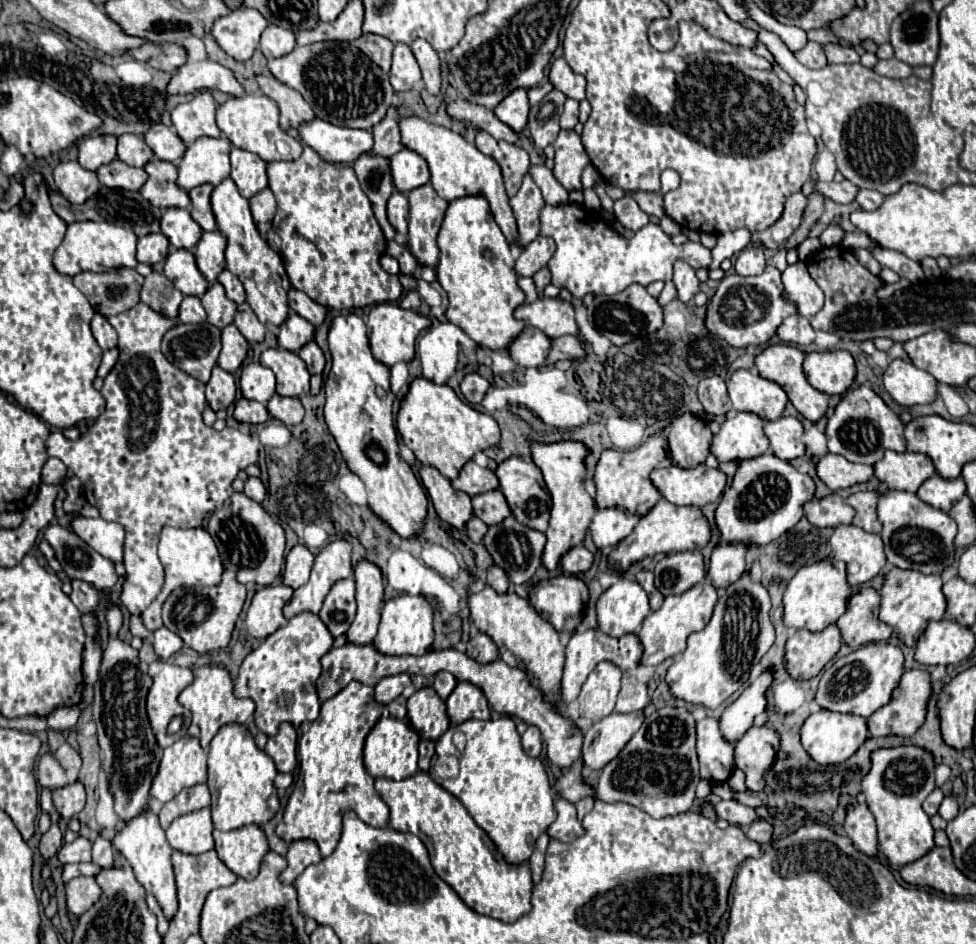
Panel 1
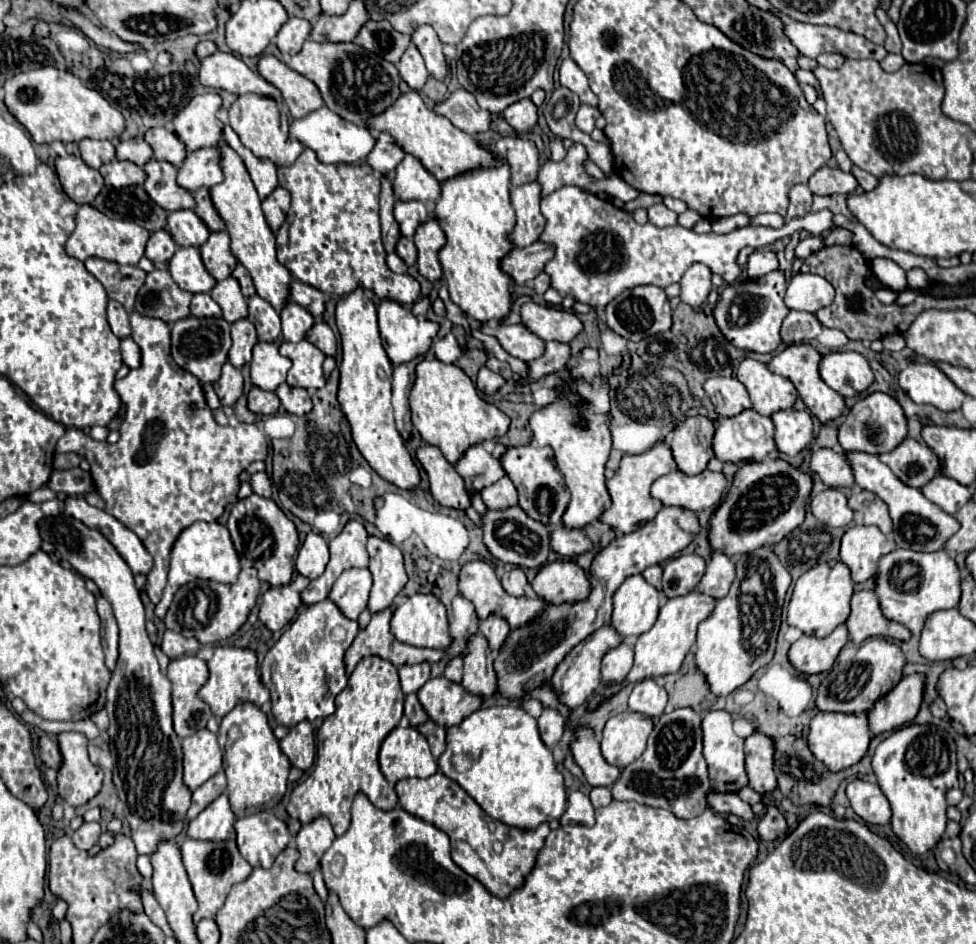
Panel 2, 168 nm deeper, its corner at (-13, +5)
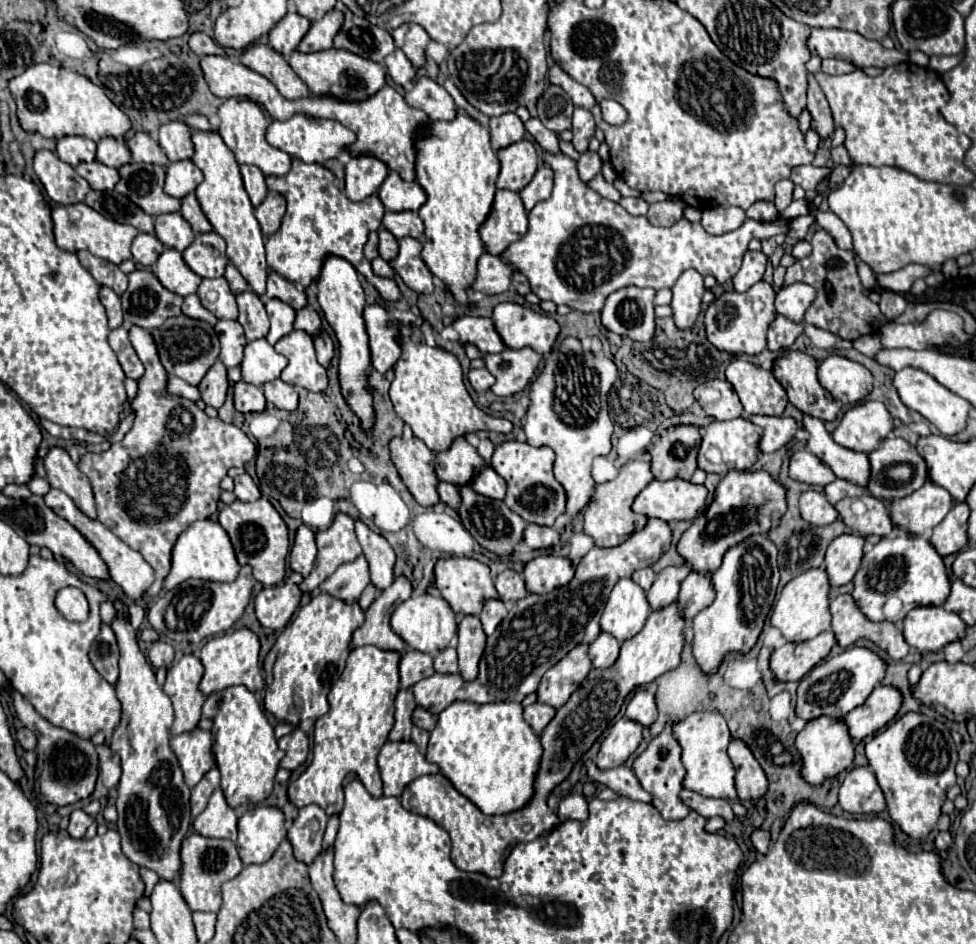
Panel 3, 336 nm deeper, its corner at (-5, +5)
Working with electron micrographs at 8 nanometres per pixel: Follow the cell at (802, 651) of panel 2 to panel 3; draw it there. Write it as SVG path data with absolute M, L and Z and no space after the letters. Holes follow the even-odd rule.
M831 630L821 632L813 640L801 644L785 644L773 650L769 658L769 668L775 682L797 682L801 680L815 664L819 664L835 644L835 634Z

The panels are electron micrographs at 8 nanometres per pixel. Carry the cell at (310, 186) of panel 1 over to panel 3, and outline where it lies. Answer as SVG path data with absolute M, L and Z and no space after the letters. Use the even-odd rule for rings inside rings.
M297 158L293 160L289 174L267 178L267 188L279 192L287 200L287 214L281 222L281 228L265 240L269 268L291 282L309 286L319 278L325 256L335 254L349 260L355 270L361 272L379 290L385 300L397 300L397 284L389 278L377 278L371 270L371 262L363 256L367 234L381 228L385 206L381 204L377 194L373 194L373 198L367 198L365 202L349 202L349 198L345 198L345 194L335 186L333 180L335 176L327 168L319 164L305 164Z

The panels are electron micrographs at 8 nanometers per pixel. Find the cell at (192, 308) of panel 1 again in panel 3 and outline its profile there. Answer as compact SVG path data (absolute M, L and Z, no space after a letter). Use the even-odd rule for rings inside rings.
M191 294L185 298L183 302L183 314L189 316L189 318L195 318L195 320L203 320L203 322L209 322L209 324L215 324L217 318L199 302L199 296L197 294Z

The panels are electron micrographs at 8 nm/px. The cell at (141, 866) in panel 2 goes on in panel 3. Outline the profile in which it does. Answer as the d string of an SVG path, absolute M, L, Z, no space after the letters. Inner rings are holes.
M141 868L141 878L143 878L143 882L145 882L145 896L149 898L151 892L153 892L153 888L155 888L155 884L159 882L159 876L157 876L153 870Z

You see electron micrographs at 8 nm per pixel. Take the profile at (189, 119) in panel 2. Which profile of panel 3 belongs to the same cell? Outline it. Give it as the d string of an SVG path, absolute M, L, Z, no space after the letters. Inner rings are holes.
M167 122L159 128L159 146L167 154L169 162L189 160L193 156L191 130L183 122Z

